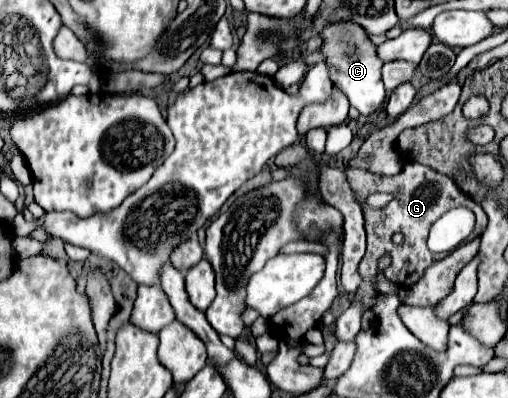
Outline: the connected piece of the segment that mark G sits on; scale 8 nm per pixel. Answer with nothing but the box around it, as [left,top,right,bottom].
[345,162,487,310]

